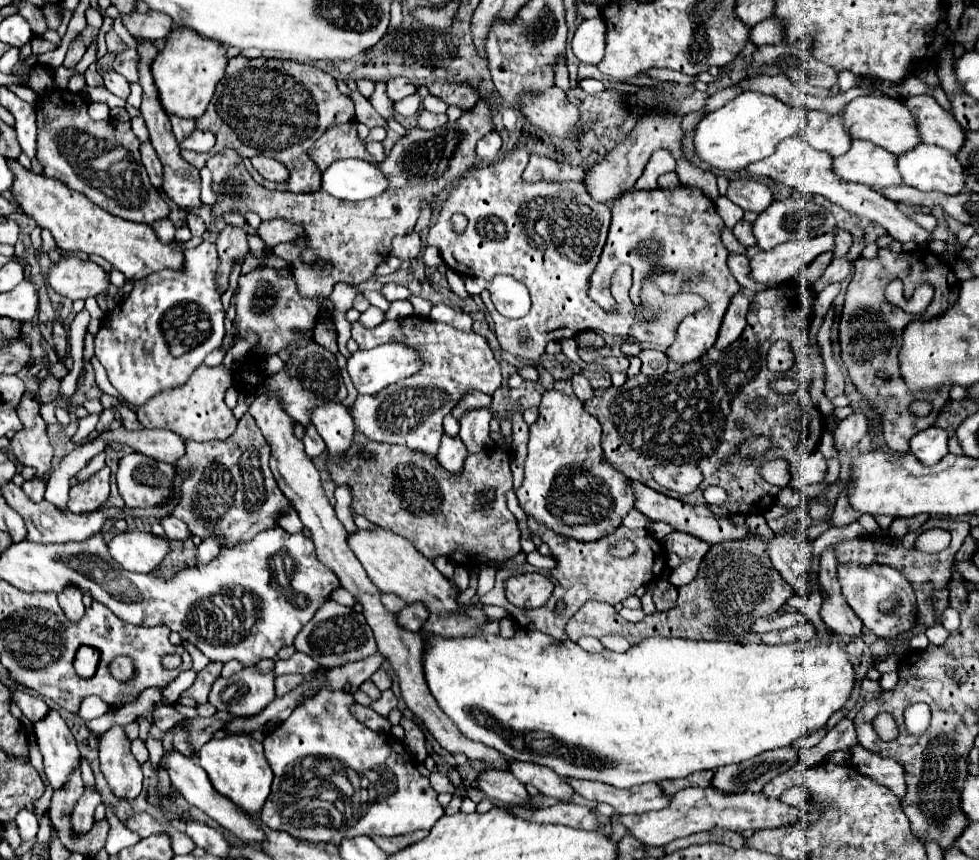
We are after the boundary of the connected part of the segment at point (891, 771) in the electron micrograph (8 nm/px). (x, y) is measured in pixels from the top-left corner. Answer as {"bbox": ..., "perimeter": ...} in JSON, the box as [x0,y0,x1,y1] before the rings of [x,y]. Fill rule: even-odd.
{"bbox":[850,745,906,799],"perimeter":[[[852,745],[850,753],[852,753],[852,765],[862,775],[866,775],[866,777],[870,777],[870,779],[874,779],[878,783],[884,783],[900,799],[906,795],[904,767],[900,763],[896,763],[894,759],[876,755],[876,753],[864,749],[862,745]]]}

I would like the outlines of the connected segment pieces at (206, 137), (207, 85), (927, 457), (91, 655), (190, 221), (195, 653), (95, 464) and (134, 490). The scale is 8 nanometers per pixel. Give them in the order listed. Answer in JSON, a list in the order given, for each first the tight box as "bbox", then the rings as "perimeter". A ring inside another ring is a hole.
[{"bbox":[180,129,214,151],"perimeter":[[[194,129],[182,143],[180,149],[190,149],[190,151],[210,151],[214,147],[214,135],[208,131]]]},{"bbox":[152,25,226,119],"perimeter":[[[176,25],[166,39],[166,47],[152,63],[154,81],[166,113],[186,119],[198,119],[206,111],[218,81],[226,75],[226,65],[226,47],[222,43],[202,37],[190,27]]]},{"bbox":[910,427,948,465],"perimeter":[[[928,427],[910,439],[910,451],[926,465],[938,463],[948,453],[948,431],[942,427]]]},{"bbox":[74,647,98,677],"perimeter":[[[82,647],[78,651],[78,659],[74,661],[74,669],[78,671],[78,675],[82,677],[90,677],[94,675],[94,665],[98,665],[98,651],[94,651],[92,647]]]},{"bbox":[186,213,206,237],"perimeter":[[[188,213],[188,217],[186,217],[186,225],[188,225],[188,229],[192,231],[194,237],[200,237],[200,235],[206,231],[204,221],[202,221],[196,213]]]},{"bbox":[184,643,210,673],"perimeter":[[[184,643],[184,647],[190,651],[190,655],[192,655],[192,669],[198,673],[198,671],[202,671],[210,661],[194,647],[194,645],[190,645],[190,643]]]},{"bbox":[78,451,106,483],"perimeter":[[[102,451],[102,453],[98,453],[98,455],[96,455],[96,457],[94,457],[94,459],[92,459],[92,461],[78,473],[78,481],[84,483],[86,479],[90,479],[90,475],[94,475],[96,471],[100,471],[100,469],[106,465],[104,461],[106,461],[106,453]]]},{"bbox":[118,455,174,507],"perimeter":[[[124,455],[118,465],[118,489],[126,507],[150,507],[170,495],[174,467],[146,455]]]}]

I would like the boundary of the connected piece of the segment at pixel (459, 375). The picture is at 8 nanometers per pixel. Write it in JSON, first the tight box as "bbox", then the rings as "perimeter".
{"bbox":[352,317,502,455],"perimeter":[[[404,317],[384,321],[376,329],[366,329],[360,323],[354,323],[352,339],[360,349],[376,347],[386,341],[400,341],[424,355],[424,367],[418,375],[386,387],[374,397],[358,397],[354,401],[352,419],[356,429],[374,441],[402,443],[410,449],[436,455],[442,437],[442,419],[456,407],[458,399],[468,389],[478,389],[492,395],[502,383],[500,363],[496,361],[486,339],[474,331],[460,331],[452,325],[422,317]]]}

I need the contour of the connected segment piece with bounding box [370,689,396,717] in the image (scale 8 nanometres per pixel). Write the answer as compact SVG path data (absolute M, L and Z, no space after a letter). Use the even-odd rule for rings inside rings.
M388 689L388 691L384 691L384 693L382 693L382 697L380 697L378 701L374 701L370 707L372 707L378 715L388 717L388 713L396 707L396 695L392 693L392 689Z

